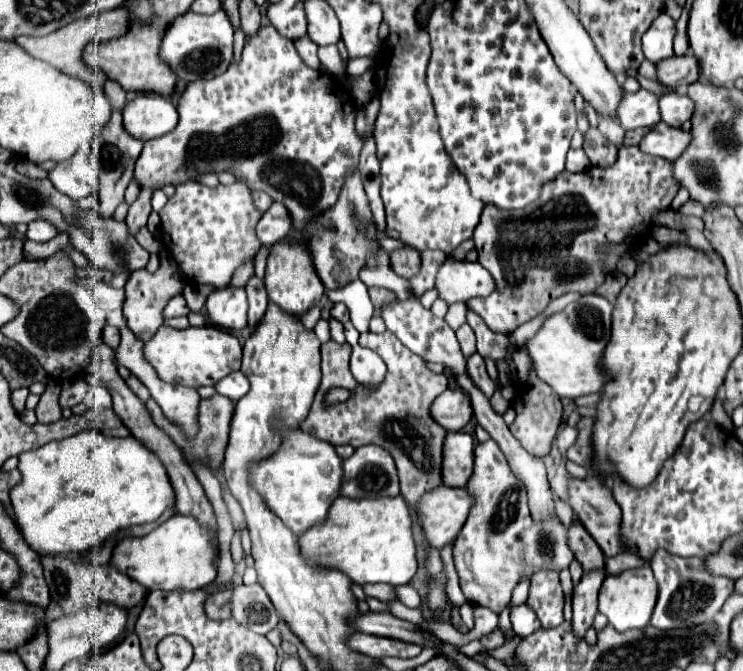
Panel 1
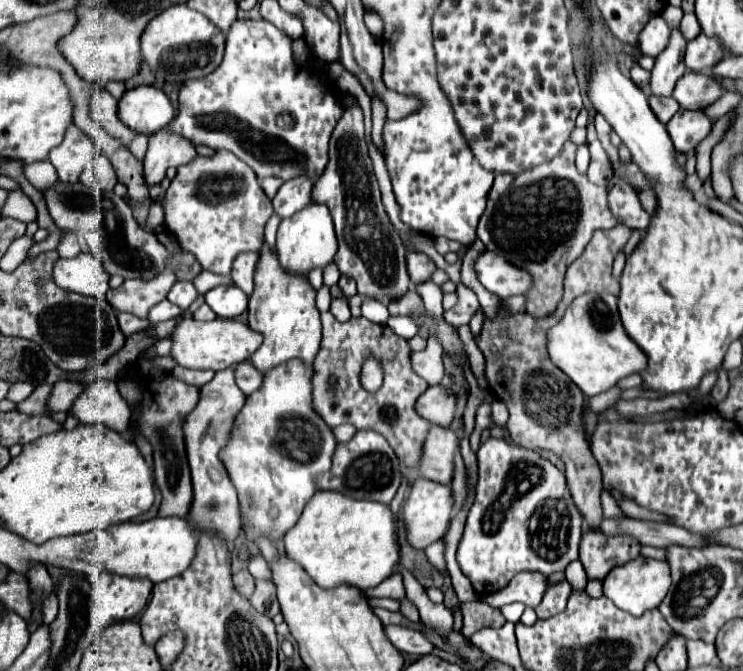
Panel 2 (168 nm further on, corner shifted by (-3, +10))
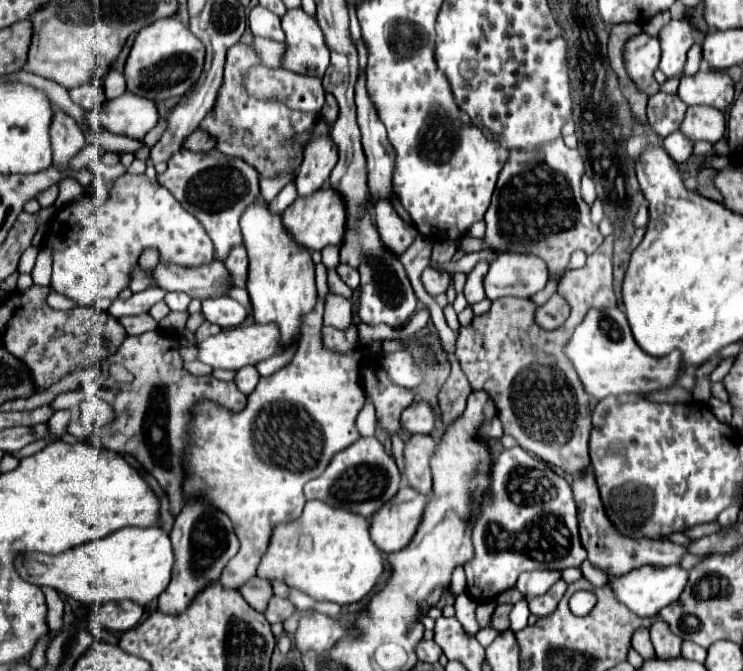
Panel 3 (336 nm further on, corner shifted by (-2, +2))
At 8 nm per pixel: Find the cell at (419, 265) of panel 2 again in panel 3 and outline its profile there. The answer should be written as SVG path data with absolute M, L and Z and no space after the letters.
M430 266L422 272L422 284L424 284L426 292L432 294L432 296L444 294L444 292L448 290L448 286L450 286L450 280L452 280L450 274L446 274L446 272L438 272L438 270L430 268Z

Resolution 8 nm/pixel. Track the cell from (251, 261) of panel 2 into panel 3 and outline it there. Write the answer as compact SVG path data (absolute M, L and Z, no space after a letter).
M234 246L226 258L226 268L230 270L232 278L234 278L234 286L238 288L246 288L246 274L248 274L248 256L246 256L246 248L244 246Z

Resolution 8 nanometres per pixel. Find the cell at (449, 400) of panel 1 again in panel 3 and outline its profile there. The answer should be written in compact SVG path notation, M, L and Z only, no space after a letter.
M414 402L400 414L400 426L408 434L430 434L434 428L434 414L426 402Z

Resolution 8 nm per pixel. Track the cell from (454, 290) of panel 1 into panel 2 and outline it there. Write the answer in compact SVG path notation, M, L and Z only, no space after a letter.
M485 250L475 260L473 270L477 274L477 280L501 300L515 294L523 294L527 286L531 286L531 276L525 270L507 264L503 256L491 254L489 250Z

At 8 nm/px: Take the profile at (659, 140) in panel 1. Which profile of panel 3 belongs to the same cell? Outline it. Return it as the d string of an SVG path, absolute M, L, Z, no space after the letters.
M702 104L688 106L680 132L692 142L708 140L716 144L726 132L726 120L724 114L712 106L702 106Z

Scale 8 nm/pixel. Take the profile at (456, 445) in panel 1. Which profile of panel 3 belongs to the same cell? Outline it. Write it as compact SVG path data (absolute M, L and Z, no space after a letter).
M414 434L404 442L404 476L406 484L420 494L432 492L430 456L434 454L436 442L426 434Z

